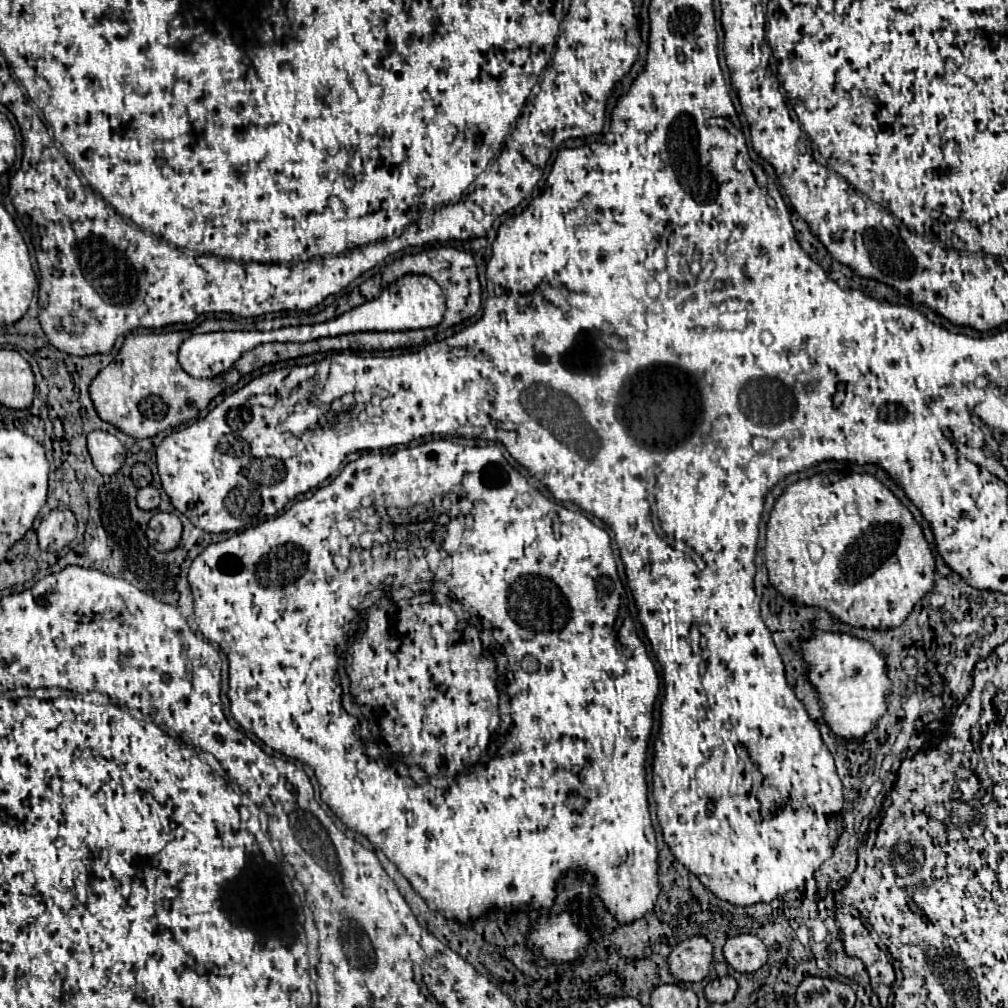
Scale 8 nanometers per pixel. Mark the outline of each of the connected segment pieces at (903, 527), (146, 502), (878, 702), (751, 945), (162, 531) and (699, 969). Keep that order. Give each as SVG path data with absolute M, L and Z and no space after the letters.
M822 472L790 484L770 512L764 558L768 580L778 594L800 606L824 608L838 622L854 628L896 628L912 612L914 604L934 588L934 556L922 528L910 510L870 474Z
M146 486L146 488L138 490L136 502L138 502L138 508L142 508L142 510L156 510L160 504L160 494L154 486Z
M814 634L814 642L806 642L806 658L814 662L814 682L818 682L830 728L842 738L864 738L876 726L876 720L884 716L884 696L892 690L882 654L870 642L850 634Z
M740 934L724 944L724 958L736 972L756 972L766 964L768 950L758 936Z
M156 512L148 522L146 538L160 552L174 550L180 542L180 536L182 536L182 522L176 514Z
M692 936L680 942L668 956L668 968L678 982L700 982L708 976L712 962L712 944L704 936Z

